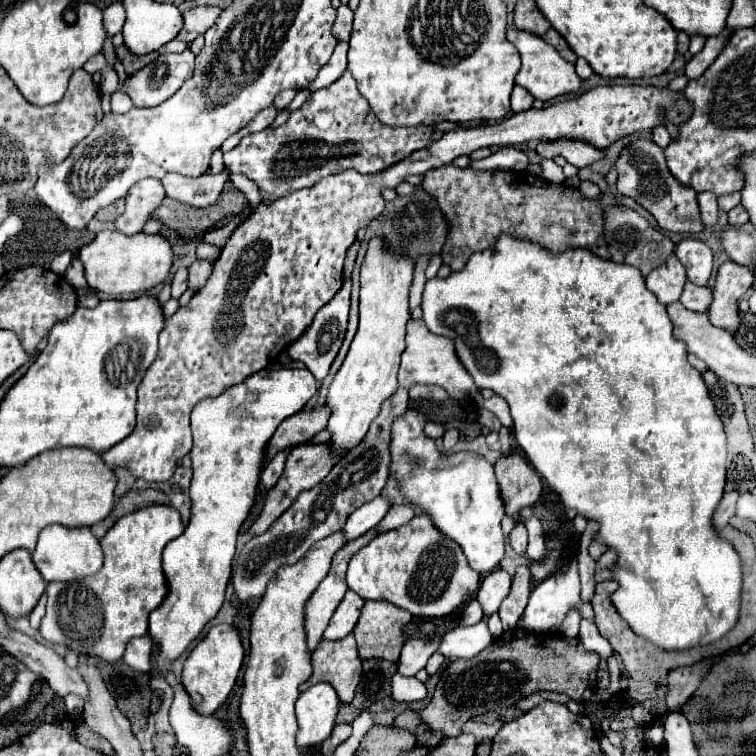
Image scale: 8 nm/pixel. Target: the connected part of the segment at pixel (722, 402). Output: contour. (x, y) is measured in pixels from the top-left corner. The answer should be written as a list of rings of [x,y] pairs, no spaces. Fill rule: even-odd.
[[[688,355],[688,361],[702,373],[706,387],[710,391],[710,397],[716,405],[716,413],[724,423],[724,431],[728,435],[728,449],[730,453],[746,453],[752,449],[750,443],[746,443],[748,435],[748,423],[744,417],[744,403],[740,397],[740,391],[736,387],[732,387],[726,381],[720,381],[710,369],[706,371],[704,361],[700,361],[694,355]],[[706,371],[706,373],[704,373]]]

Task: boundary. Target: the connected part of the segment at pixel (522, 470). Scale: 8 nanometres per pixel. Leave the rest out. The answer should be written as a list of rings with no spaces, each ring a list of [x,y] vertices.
[[[520,453],[504,455],[494,467],[500,493],[506,505],[506,515],[518,515],[522,507],[538,501],[542,481],[524,455]]]

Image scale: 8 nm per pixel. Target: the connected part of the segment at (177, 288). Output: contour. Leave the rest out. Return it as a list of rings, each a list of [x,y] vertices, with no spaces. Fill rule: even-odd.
[[[180,267],[172,279],[172,297],[180,297],[188,289],[188,269]]]

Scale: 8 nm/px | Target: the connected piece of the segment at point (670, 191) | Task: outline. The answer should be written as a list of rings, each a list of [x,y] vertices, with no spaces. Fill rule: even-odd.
[[[636,139],[628,149],[622,151],[616,169],[620,171],[618,175],[618,193],[628,195],[636,199],[646,211],[654,215],[658,225],[664,231],[672,233],[700,233],[704,229],[704,223],[700,219],[698,211],[698,201],[696,201],[696,191],[688,185],[682,185],[676,181],[666,165],[664,151],[654,143],[646,139]]]

